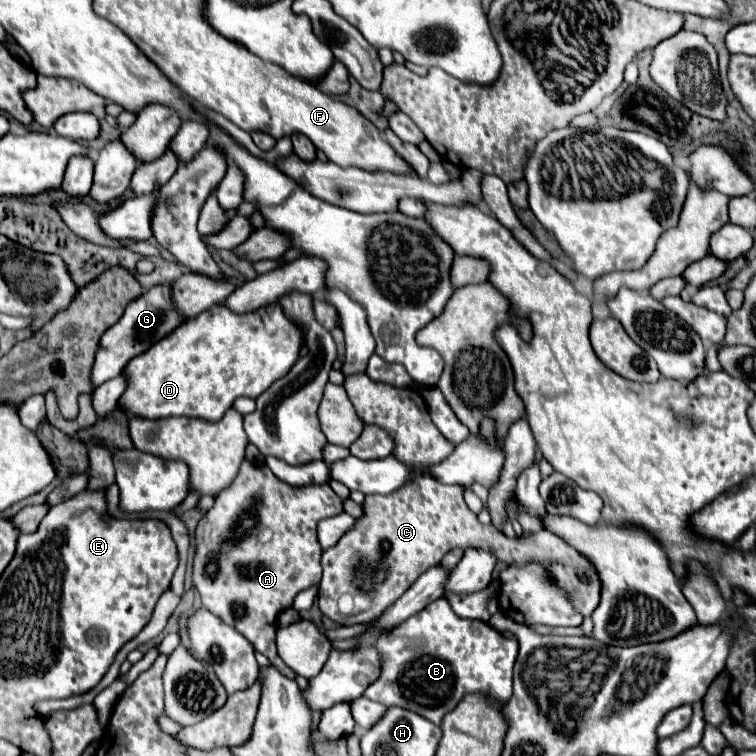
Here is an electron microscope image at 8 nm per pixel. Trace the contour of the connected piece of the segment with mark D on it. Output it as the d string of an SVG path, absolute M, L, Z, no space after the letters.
M218 304L182 322L172 334L126 364L126 390L118 408L148 420L186 416L216 422L238 396L258 398L274 380L282 378L298 360L300 346L302 330L284 316L278 304L248 314L234 314Z

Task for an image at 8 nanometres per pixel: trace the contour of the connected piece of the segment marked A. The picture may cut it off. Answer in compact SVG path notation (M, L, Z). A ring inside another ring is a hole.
M244 458L232 486L220 492L214 506L196 526L192 580L200 592L202 606L236 628L290 678L294 678L294 672L276 652L276 616L292 606L300 590L320 584L322 550L316 538L316 524L340 512L342 498L328 484L290 486L276 478L266 464L254 464ZM266 530L270 530L270 538L262 540Z

